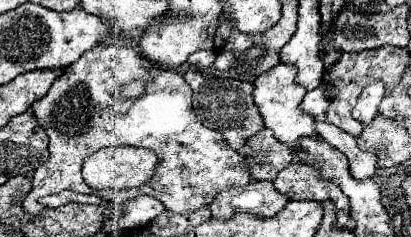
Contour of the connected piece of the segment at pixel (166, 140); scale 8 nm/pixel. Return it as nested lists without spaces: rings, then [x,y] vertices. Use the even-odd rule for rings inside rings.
[[[97,45],[83,53],[83,57],[67,67],[51,85],[45,97],[33,103],[33,113],[37,121],[49,135],[49,153],[51,157],[43,167],[39,167],[33,175],[33,189],[23,199],[23,209],[29,215],[39,215],[47,207],[39,205],[43,195],[53,195],[63,189],[71,189],[77,193],[91,193],[97,197],[105,197],[115,203],[123,203],[135,199],[139,195],[157,197],[169,211],[189,213],[197,211],[205,205],[207,193],[223,191],[227,187],[241,187],[251,181],[247,171],[243,169],[243,157],[229,149],[223,141],[221,133],[207,129],[197,121],[191,105],[191,87],[187,85],[183,73],[175,69],[167,69],[165,73],[151,67],[147,59],[143,59],[135,49],[123,45]],[[133,79],[149,79],[153,83],[153,91],[147,91],[139,101],[125,101],[125,109],[109,109],[117,101],[119,87],[131,83]],[[109,145],[131,145],[153,151],[159,157],[155,167],[155,175],[147,181],[147,185],[115,191],[115,189],[91,189],[83,177],[81,167],[83,161]]]

